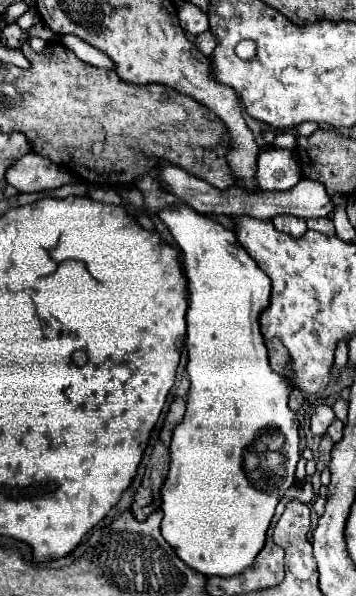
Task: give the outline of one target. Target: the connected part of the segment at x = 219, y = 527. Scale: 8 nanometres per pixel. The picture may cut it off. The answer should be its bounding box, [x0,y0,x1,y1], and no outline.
[158,204,300,576]

